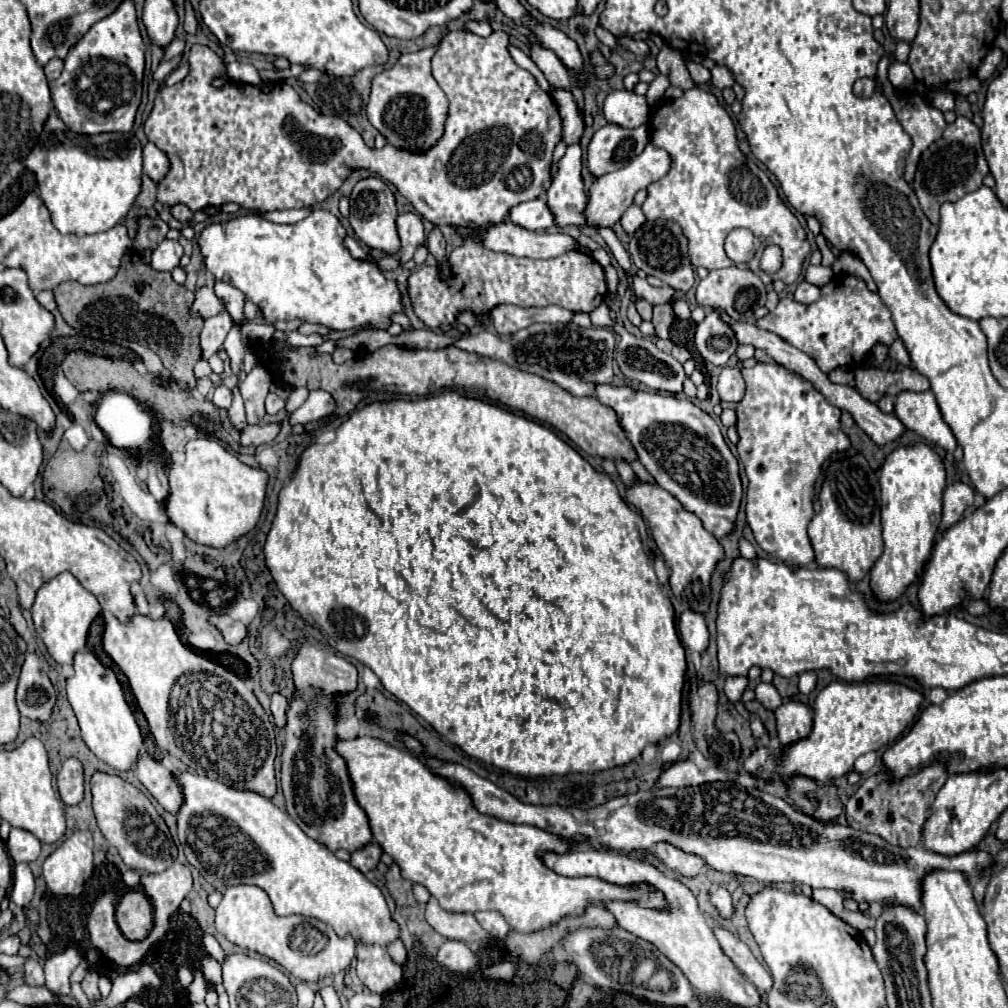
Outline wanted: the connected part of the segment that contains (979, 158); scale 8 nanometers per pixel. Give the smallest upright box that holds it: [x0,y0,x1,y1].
[914,117,988,225]

